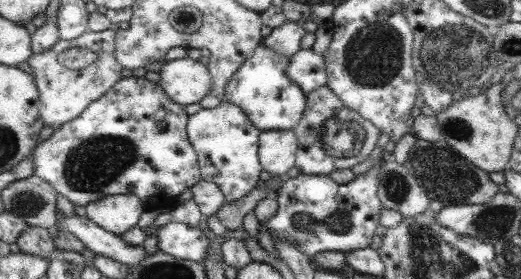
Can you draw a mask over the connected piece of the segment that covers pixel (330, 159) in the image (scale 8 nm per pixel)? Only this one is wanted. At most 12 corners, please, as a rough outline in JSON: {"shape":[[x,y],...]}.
{"shape":[[326,85],[305,93],[294,166],[329,177],[371,154],[378,127]]}

